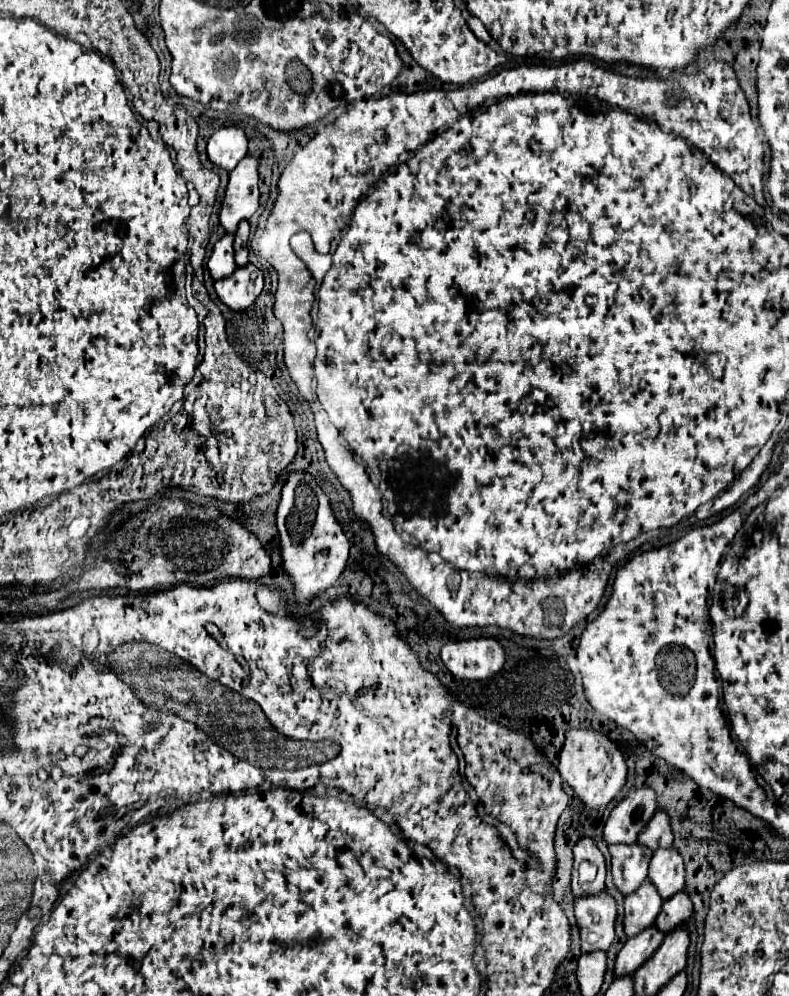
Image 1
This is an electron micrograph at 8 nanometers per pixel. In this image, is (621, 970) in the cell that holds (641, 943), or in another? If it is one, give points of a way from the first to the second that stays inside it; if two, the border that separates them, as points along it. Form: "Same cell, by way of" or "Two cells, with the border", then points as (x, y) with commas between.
Same cell, by way of (621, 967)

